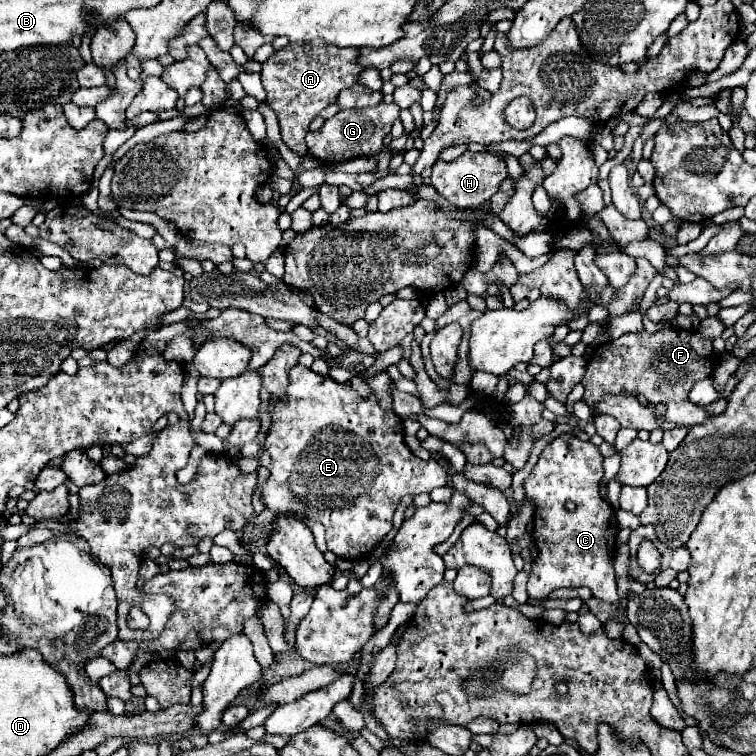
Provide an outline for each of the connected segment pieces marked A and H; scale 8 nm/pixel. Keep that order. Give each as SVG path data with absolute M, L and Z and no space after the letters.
M309 43L309 45L287 45L277 51L263 63L261 79L267 91L265 103L275 111L279 119L279 127L283 133L283 141L287 147L299 155L307 153L305 135L309 131L309 123L319 115L321 109L331 105L339 91L355 85L361 67L357 65L357 49L353 47L325 47L325 43Z
M465 151L455 161L435 161L431 185L437 189L439 195L443 195L451 205L459 209L481 209L485 203L489 203L491 195L497 191L501 179L507 179L507 167L501 157L489 155L489 153L473 153Z

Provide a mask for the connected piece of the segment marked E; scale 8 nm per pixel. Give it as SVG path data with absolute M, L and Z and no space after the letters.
M295 365L289 371L289 391L287 391L287 403L279 403L273 411L273 421L271 421L271 433L267 435L263 447L271 457L271 469L269 469L269 479L265 481L265 485L261 485L261 501L265 505L265 509L273 511L273 513L285 513L285 511L293 511L299 517L307 517L313 521L321 521L325 525L327 531L327 549L333 551L337 557L341 559L349 559L349 561L359 561L359 559L367 559L373 551L373 547L391 531L393 527L393 513L399 505L399 501L405 495L417 495L417 493L431 493L435 487L443 487L449 481L449 473L447 469L437 461L437 459L429 459L423 461L419 457L415 457L403 441L403 421L393 413L393 411L385 411L379 407L377 395L371 393L367 399L361 397L349 383L337 383L331 377L323 377L313 373L311 369L303 367L303 365Z

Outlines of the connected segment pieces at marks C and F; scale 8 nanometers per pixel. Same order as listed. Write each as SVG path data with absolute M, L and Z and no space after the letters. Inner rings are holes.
M561 433L559 437L555 437L555 439L543 449L543 453L541 453L537 465L533 467L533 471L529 473L529 477L523 481L525 497L527 497L527 499L533 499L533 503L535 503L533 533L531 533L531 537L533 537L533 543L535 543L535 547L537 547L537 551L539 551L537 561L533 561L533 569L531 569L529 583L527 583L527 593L531 599L543 601L543 599L549 597L551 591L555 591L555 589L559 589L559 587L589 587L591 593L593 593L593 597L597 597L597 599L603 599L603 601L609 601L609 603L619 603L619 601L621 601L621 597L619 597L619 593L617 593L615 567L613 567L613 563L615 563L615 541L617 541L617 521L613 519L613 517L615 517L615 509L599 495L599 481L601 481L601 477L603 477L603 455L599 453L599 447L593 445L591 441L581 441L581 439L577 439L573 433ZM567 499L575 501L575 505L577 505L575 511L567 511L567 509L565 509L565 501L567 501Z
M671 327L671 329L657 331L653 335L649 335L645 331L643 333L625 333L619 339L607 341L593 351L593 355L589 359L589 369L585 373L585 379L581 381L583 387L585 387L583 401L593 409L601 403L603 395L645 395L645 399L653 405L655 403L665 403L667 405L667 419L669 421L685 425L685 427L693 427L697 423L703 423L709 415L699 405L693 405L689 401L689 389L695 381L711 377L711 373L713 373L713 363L711 361L715 361L711 339L703 339L693 329L683 331L683 329L673 329Z

